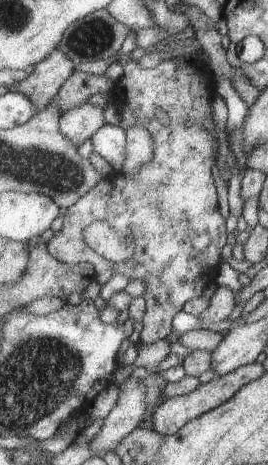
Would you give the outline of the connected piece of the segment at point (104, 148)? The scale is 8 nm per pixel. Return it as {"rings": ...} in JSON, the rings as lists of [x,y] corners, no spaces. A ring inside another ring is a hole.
{"rings":[[[106,124],[91,137],[93,151],[104,158],[116,174],[123,173],[127,162],[127,131],[119,126]]]}

